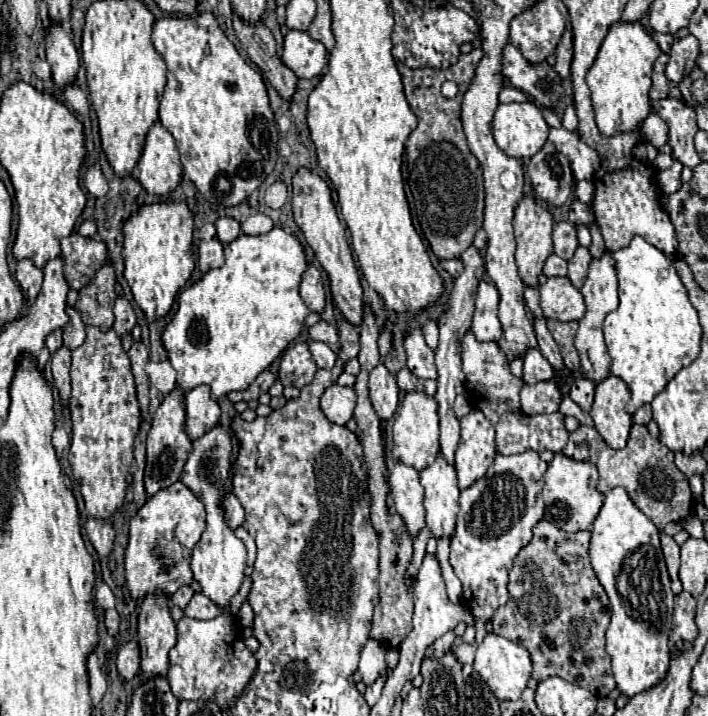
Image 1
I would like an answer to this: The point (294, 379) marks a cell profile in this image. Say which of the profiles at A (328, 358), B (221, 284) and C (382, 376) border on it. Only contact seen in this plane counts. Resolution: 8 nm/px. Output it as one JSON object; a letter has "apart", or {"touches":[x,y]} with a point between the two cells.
{"A":{"touches":[311,355]},"B":{"touches":[286,347]},"C":"apart"}

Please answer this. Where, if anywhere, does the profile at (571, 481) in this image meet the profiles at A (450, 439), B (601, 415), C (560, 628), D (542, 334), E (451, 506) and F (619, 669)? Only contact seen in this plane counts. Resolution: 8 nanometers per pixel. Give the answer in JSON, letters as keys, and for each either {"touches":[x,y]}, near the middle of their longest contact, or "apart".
{"A":"apart","B":"apart","C":{"touches":[562,529]},"D":"apart","E":"apart","F":{"touches":[598,513]}}

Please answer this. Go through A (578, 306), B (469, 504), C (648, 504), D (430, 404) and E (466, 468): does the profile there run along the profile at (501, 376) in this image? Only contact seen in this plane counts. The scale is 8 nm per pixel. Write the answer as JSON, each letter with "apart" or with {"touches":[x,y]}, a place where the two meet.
{"A":"apart","B":{"touches":[519,452]},"C":{"touches":[566,443]},"D":"apart","E":{"touches":[491,425]}}

